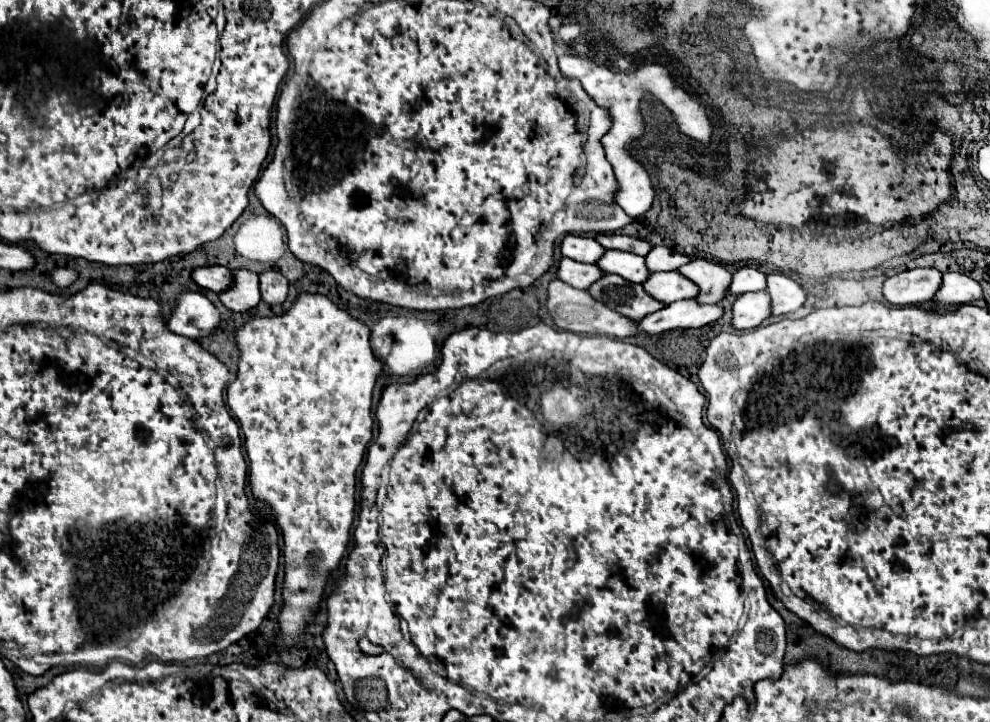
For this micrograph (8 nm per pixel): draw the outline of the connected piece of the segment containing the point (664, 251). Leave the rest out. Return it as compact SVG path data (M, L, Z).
M653 246L653 250L647 254L647 268L651 272L669 272L669 270L677 270L679 266L691 262L689 256L675 252L669 246Z

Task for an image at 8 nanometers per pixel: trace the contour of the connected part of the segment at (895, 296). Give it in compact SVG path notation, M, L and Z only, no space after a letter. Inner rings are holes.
M913 268L891 276L883 284L883 294L889 304L915 306L929 302L943 282L943 272L937 268Z

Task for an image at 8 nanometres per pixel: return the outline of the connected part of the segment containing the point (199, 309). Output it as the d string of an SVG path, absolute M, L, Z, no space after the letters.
M185 292L177 300L177 308L167 320L169 328L191 340L203 340L217 332L221 318L211 300L199 292Z

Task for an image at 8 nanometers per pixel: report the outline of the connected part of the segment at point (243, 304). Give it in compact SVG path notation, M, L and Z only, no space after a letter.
M235 270L233 288L219 294L221 302L233 312L247 312L255 308L261 300L259 294L259 278L249 270Z

